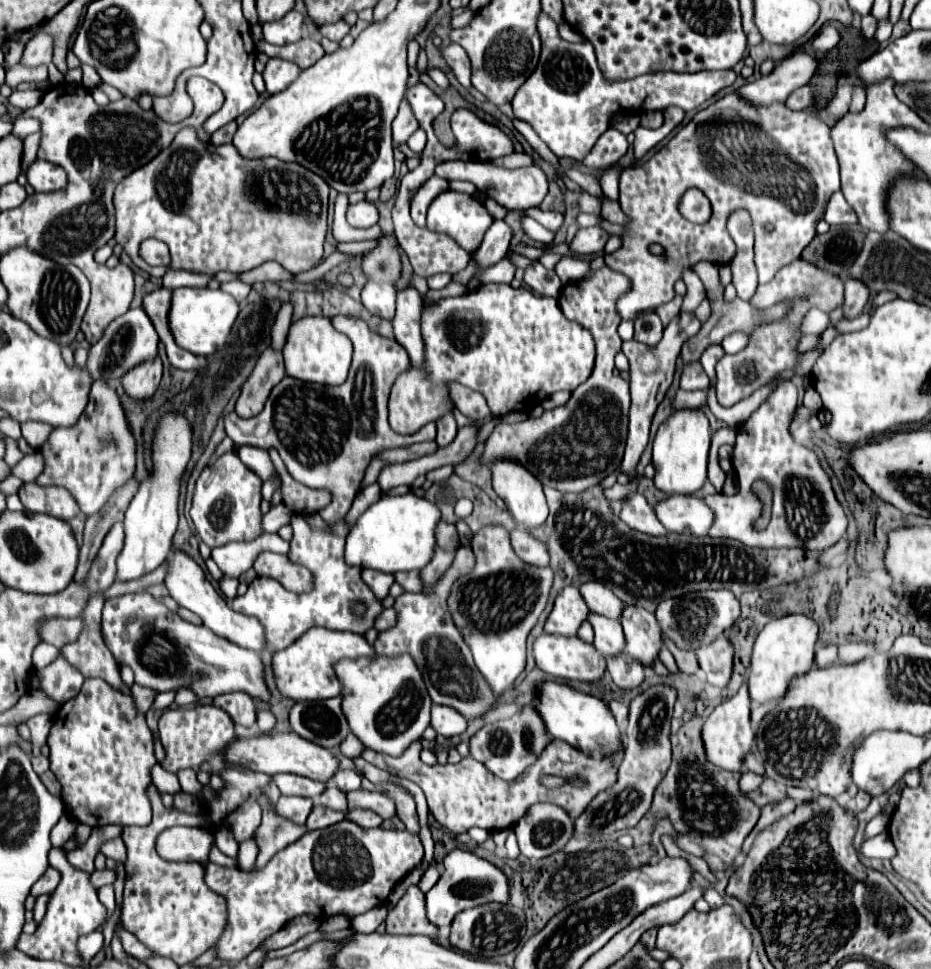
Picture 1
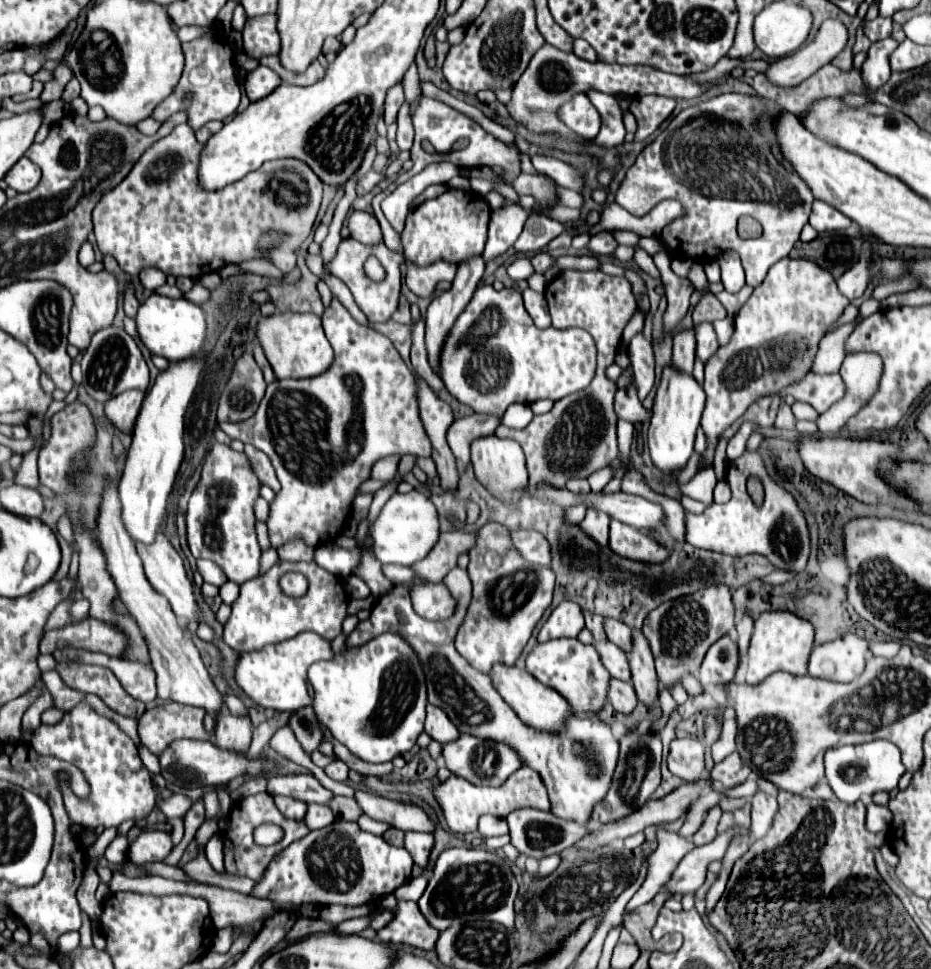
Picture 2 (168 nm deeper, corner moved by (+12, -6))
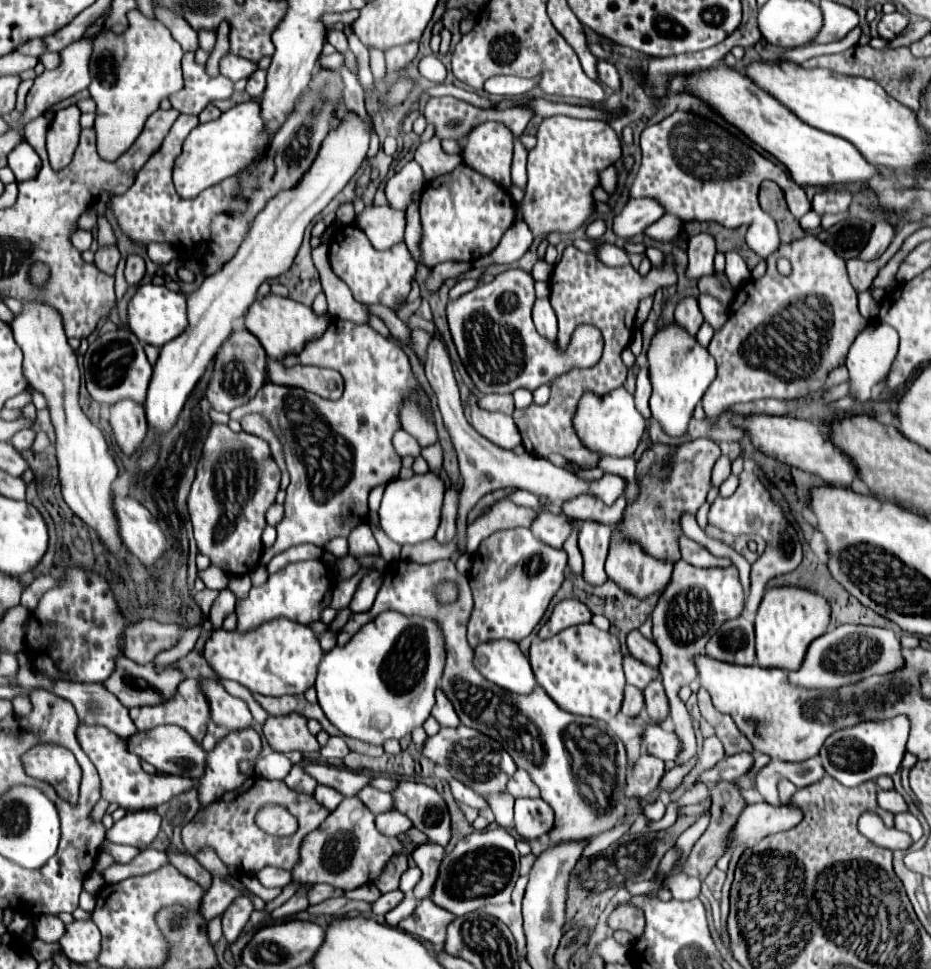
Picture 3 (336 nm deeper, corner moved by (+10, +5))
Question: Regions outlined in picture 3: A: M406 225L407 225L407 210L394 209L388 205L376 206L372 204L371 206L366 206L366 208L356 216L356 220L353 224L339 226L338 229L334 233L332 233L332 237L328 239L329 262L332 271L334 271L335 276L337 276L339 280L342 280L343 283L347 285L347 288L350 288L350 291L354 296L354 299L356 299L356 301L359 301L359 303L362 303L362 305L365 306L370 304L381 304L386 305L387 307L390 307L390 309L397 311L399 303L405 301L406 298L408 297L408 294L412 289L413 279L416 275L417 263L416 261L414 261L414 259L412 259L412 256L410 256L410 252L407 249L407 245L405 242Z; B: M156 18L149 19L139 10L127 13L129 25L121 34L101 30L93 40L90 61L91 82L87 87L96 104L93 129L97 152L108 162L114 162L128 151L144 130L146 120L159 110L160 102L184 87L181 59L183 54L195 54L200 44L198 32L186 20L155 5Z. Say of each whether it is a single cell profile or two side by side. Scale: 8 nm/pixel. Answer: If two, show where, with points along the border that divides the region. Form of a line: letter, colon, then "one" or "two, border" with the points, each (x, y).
A: two, border (354, 222), (376, 248), (387, 249), (393, 244), (401, 241), (404, 242)
B: two, border (155, 19), (159, 20), (166, 27), (181, 47), (183, 53)

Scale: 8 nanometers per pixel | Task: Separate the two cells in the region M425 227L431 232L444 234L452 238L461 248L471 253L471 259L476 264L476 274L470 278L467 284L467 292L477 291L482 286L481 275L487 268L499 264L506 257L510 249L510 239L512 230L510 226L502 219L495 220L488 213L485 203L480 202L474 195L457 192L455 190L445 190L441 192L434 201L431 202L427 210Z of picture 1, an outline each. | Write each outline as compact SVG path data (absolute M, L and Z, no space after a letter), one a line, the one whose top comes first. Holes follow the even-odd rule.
M445 190L441 192L434 201L431 202L427 210L425 227L431 232L444 234L452 238L461 248L473 253L477 250L484 238L488 228L492 226L495 218L488 213L485 203L480 202L474 195L457 192L455 190Z
M503 219L495 220L488 228L479 248L471 255L471 259L476 264L476 274L470 278L467 284L468 293L477 291L477 288L482 286L481 275L487 268L499 264L506 257L510 249L512 233L510 226Z

